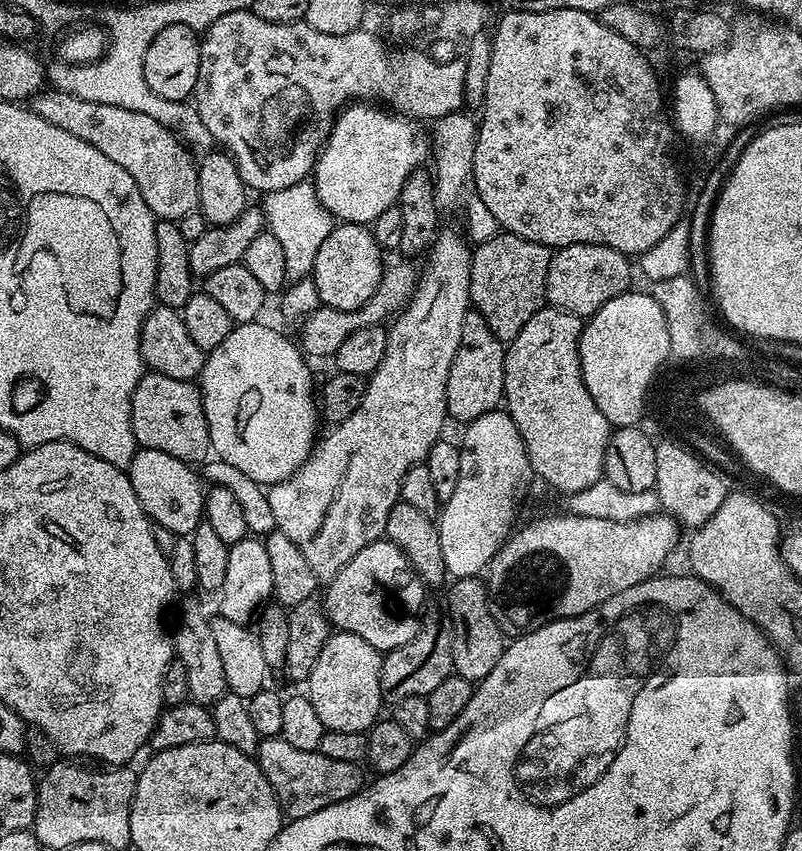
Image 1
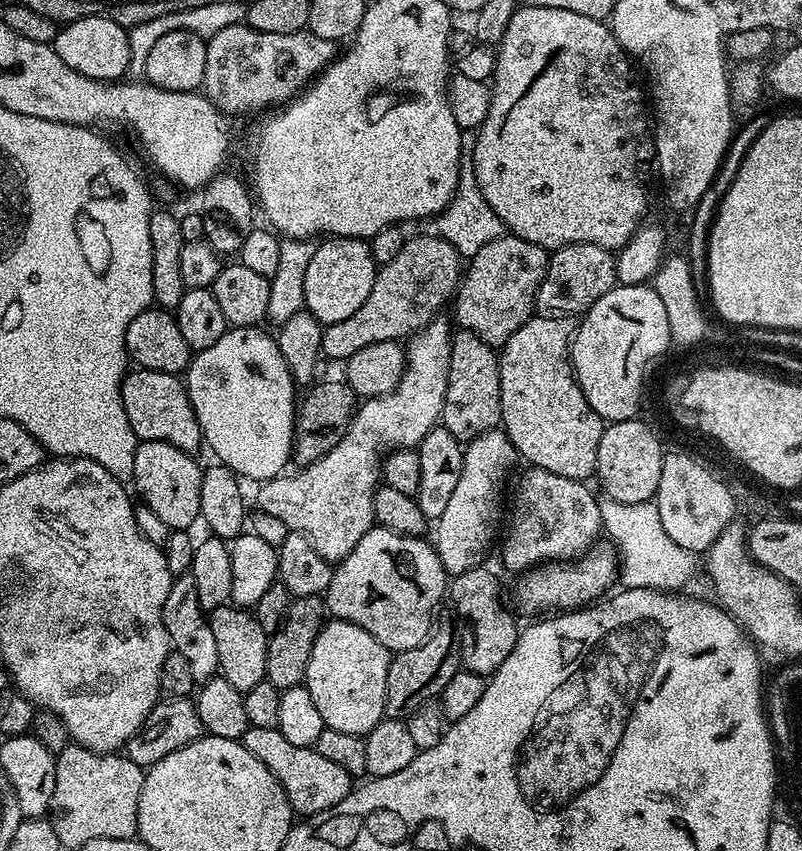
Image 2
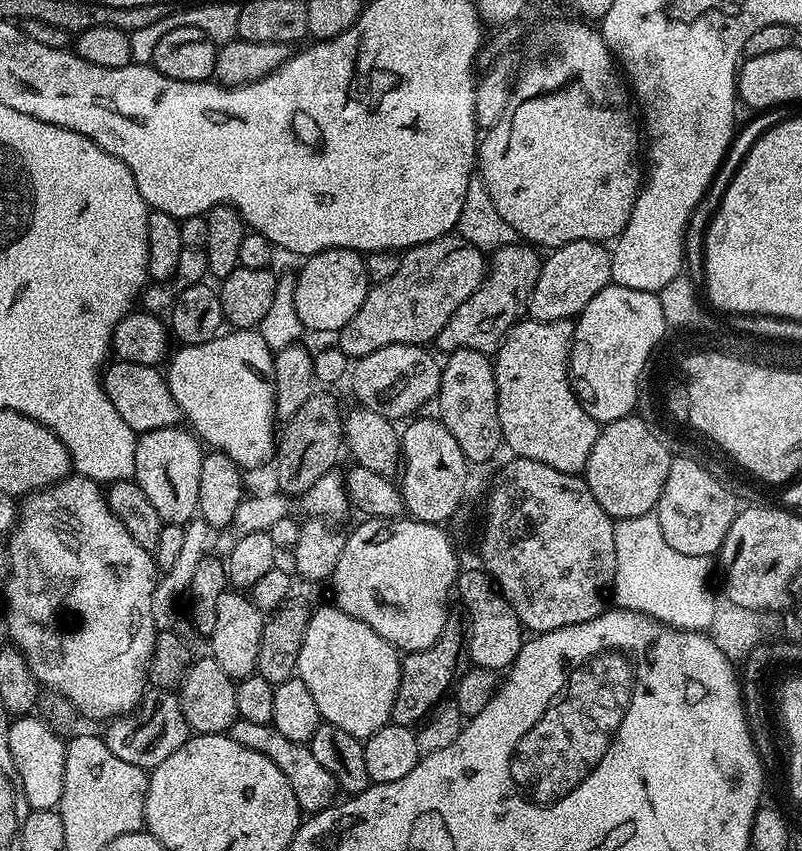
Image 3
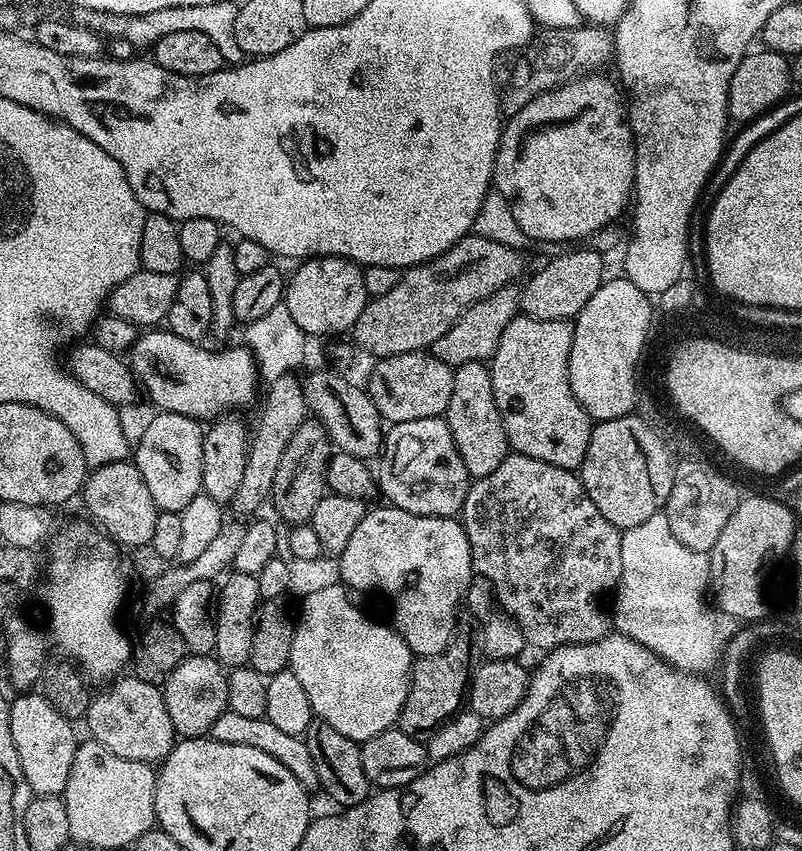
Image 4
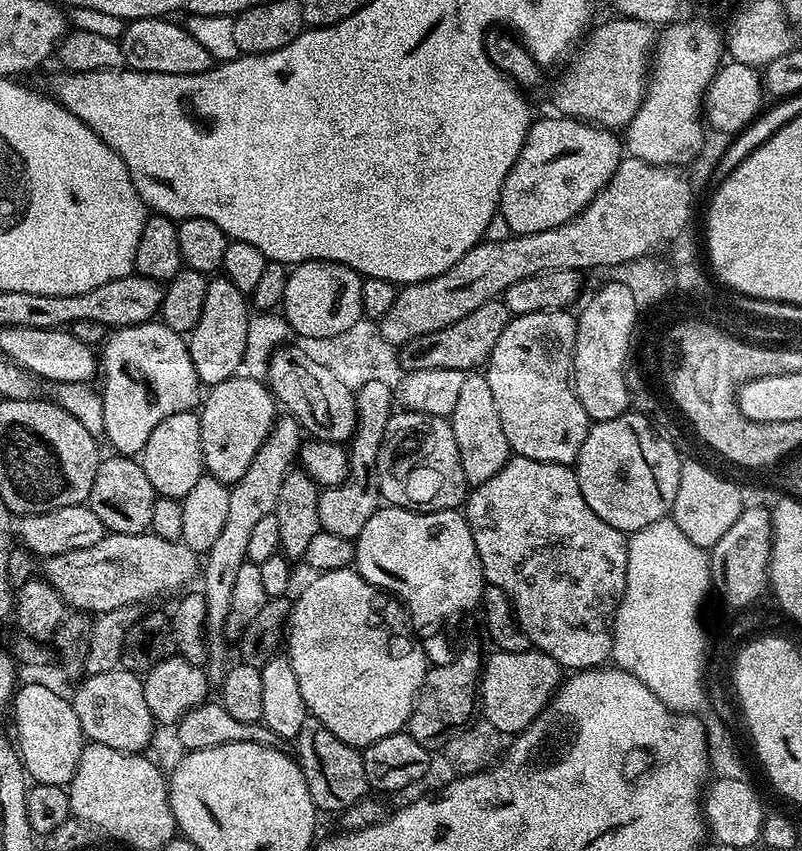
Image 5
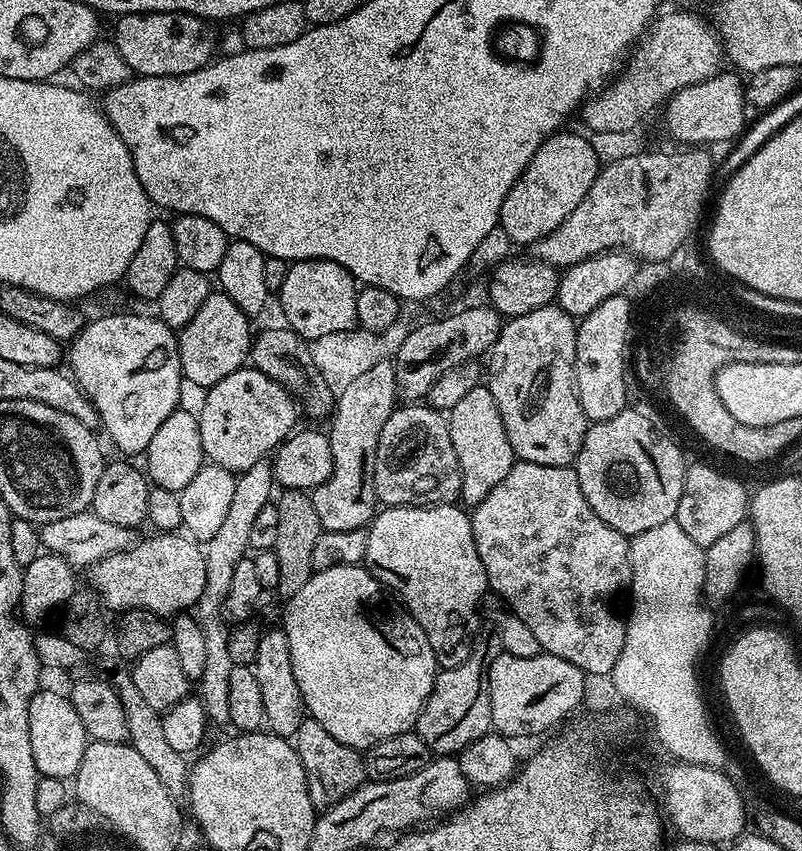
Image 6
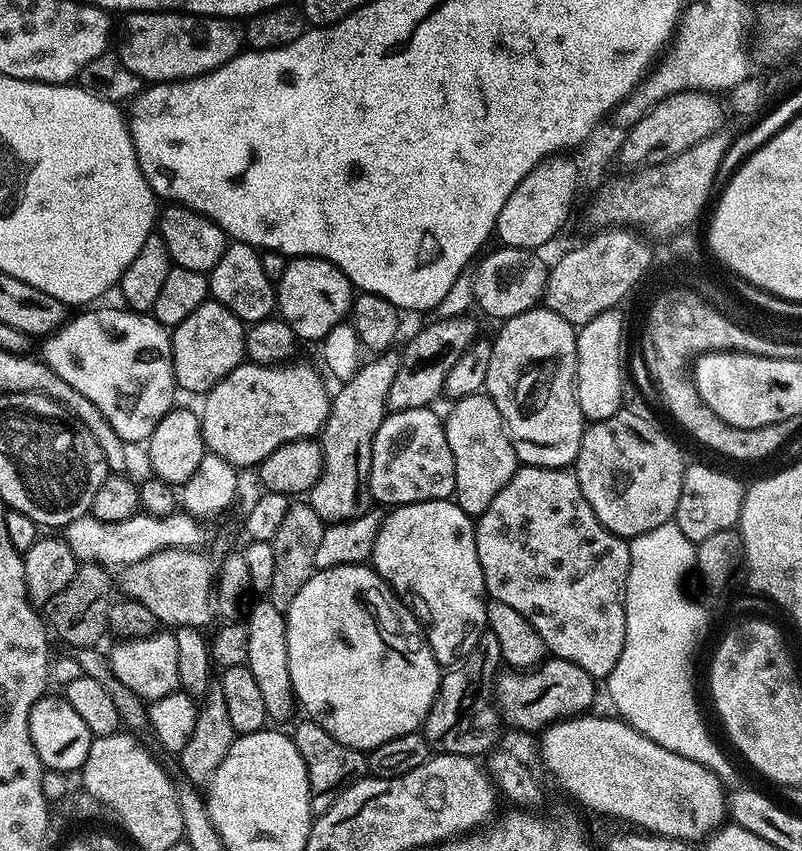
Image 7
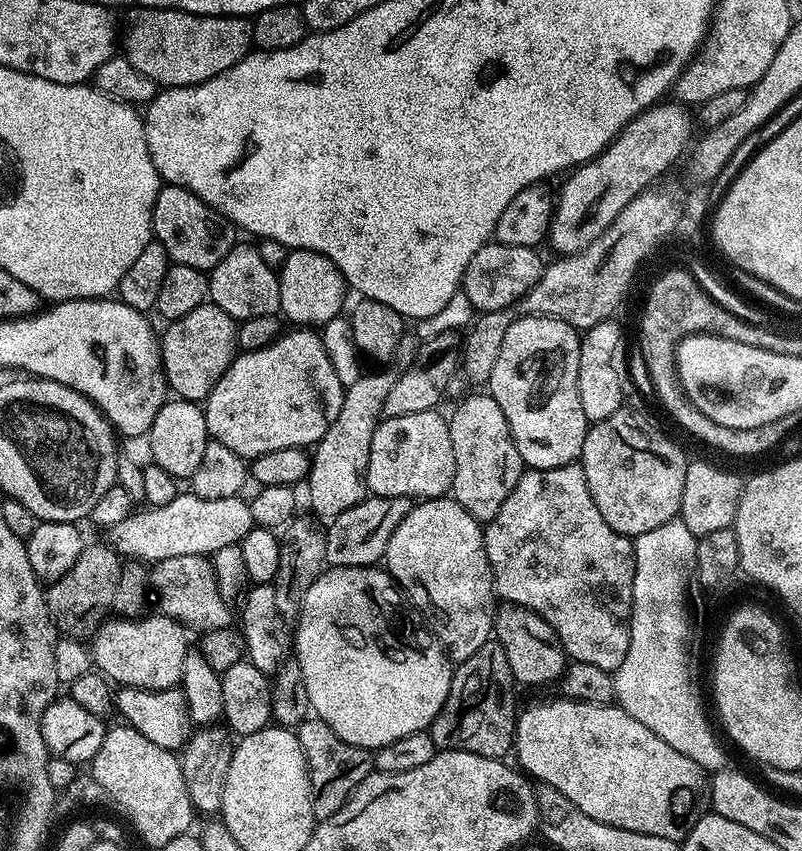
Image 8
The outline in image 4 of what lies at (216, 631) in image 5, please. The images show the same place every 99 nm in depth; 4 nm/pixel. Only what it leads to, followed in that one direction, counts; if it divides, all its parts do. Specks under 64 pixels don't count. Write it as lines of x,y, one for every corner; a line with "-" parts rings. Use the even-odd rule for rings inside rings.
287,374
282,376
276,381
269,383
266,389
268,389
268,397
265,398
264,405
260,408
260,417
256,420
256,432
254,428
250,436
246,470
242,473
242,482
238,485
238,494
234,494
230,505
231,511
236,511
240,516
249,515
248,517
251,517
256,514
251,514
251,512
258,511
271,497
272,487
274,486
274,474
278,470
278,462
282,462
282,453
286,451
290,438
294,438
294,430
298,430
298,426
302,426
302,422
309,419
310,416
308,403
304,397
304,386
299,375

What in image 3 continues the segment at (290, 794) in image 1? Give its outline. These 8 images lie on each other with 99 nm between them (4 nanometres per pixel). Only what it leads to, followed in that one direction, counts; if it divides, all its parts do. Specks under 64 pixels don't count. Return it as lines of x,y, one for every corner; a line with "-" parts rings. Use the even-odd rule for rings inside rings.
239,718
232,723
226,734
234,742
238,742
238,746
246,746
250,750
270,758
270,762
274,762
274,766
278,766
278,770
282,770
282,774
286,774
286,782
290,782
290,786
294,790
294,798
298,798
301,813
311,814
321,812
323,808
333,807
338,796
334,778
318,763
318,758
314,758
314,754
308,749
307,744
290,742
290,738
278,734
278,730
271,723
246,722

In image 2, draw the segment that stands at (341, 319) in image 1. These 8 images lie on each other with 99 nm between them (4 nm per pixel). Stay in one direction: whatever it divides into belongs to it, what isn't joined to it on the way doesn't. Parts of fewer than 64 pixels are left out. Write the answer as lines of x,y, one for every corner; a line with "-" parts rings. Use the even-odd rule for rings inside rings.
438,234
432,236
409,235
402,246
402,254
379,265
370,295
350,318
334,322
324,328
320,351
332,360
346,362
365,346
374,342
407,341
418,330
437,319
444,303
455,297
462,275
462,257
450,242

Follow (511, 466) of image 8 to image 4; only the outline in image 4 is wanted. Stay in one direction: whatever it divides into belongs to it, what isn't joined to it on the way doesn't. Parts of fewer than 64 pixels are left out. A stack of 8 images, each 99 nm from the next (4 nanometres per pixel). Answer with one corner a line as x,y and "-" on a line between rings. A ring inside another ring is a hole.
479,360
455,365
454,390
450,394
450,406
445,410
443,419
448,422
448,429
454,438
454,446
462,458
462,466
466,466
469,477
479,478
486,474
494,474
494,470
498,470
498,466
502,466
504,459
510,455
506,430
502,426
502,418
494,398
492,373
485,361

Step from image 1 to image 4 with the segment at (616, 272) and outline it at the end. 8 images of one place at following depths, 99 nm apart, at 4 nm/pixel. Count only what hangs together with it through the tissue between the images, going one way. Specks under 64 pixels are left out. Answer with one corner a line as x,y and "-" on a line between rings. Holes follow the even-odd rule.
576,246
573,252
561,251
533,274
527,277
528,285
520,288
520,310
525,316
539,320
572,320
594,298
606,279
604,260
592,248

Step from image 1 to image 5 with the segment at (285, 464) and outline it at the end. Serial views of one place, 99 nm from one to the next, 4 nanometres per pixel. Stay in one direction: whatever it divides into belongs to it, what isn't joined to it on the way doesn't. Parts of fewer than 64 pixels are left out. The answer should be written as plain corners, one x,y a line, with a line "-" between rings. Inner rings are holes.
162,322
117,327
102,345
102,380
103,376
103,435
108,436
109,442
116,447
113,449
122,456
135,457
137,454
143,453
146,442
150,438
154,426
158,426
158,422
170,418
170,414
175,412
195,409
198,404
198,396
196,400
198,381
194,362
188,353
187,339
181,333
170,330
170,326
166,326

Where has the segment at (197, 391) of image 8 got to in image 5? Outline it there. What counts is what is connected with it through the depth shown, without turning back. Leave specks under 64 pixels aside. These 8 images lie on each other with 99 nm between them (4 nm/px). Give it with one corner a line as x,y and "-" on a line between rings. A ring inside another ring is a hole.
222,274
209,279
206,286
206,303
202,305
202,318
187,337
188,353
194,362
197,381
211,386
226,382
241,371
240,363
246,348
247,326
250,319
250,304
245,293
234,286

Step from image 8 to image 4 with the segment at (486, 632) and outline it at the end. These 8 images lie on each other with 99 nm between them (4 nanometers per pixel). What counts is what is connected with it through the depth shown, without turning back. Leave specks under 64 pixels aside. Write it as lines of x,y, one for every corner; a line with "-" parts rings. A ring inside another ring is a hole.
383,507
373,512
372,509
365,511
362,522
358,522
354,534
350,534
350,542
346,542
346,550
342,550
338,558
339,579
353,593
381,592
392,603
390,623
410,646
413,657
442,654
457,635
456,611
462,608
468,583
474,575
470,542
464,533
464,525
451,516
419,516
401,508

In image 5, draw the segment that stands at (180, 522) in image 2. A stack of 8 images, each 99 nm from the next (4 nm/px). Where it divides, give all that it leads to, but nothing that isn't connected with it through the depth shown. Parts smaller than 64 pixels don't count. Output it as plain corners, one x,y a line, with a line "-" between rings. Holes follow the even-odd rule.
195,411
175,412
170,414
150,434
142,453
142,463
146,470
146,478
150,478
150,486
154,486
157,496
169,496
180,500
194,482
205,475
202,446
200,445
200,418

